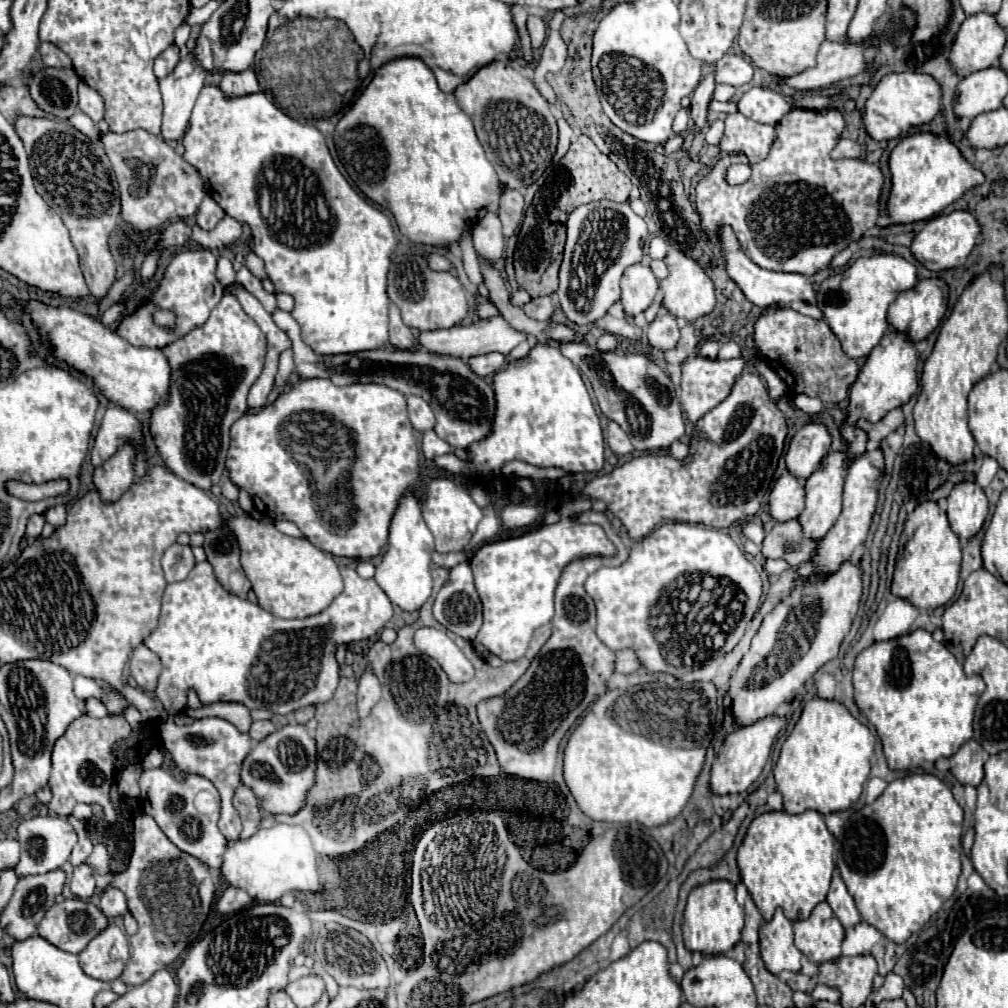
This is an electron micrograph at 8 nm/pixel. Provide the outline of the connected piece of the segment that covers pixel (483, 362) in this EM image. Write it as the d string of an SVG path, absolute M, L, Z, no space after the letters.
M492 352L492 354L484 354L484 356L474 356L468 360L468 366L478 374L478 376L490 376L494 372L498 372L506 362L504 354Z

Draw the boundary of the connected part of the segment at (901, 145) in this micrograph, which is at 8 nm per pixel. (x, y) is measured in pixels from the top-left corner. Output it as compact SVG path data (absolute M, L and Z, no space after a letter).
M918 132L902 138L890 152L888 168L892 174L892 188L886 202L886 214L892 224L928 220L958 200L968 188L984 182L984 174L962 158L958 148L950 144L948 136L934 136L930 132Z

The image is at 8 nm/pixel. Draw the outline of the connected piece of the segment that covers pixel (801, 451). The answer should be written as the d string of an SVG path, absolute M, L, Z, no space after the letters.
M806 424L790 440L784 456L786 468L796 478L808 478L830 450L830 434L824 424Z

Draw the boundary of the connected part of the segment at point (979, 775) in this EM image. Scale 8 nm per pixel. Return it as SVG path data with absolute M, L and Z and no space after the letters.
M968 740L960 746L960 750L950 758L950 772L962 782L978 786L984 778L984 762L988 752L976 742Z

